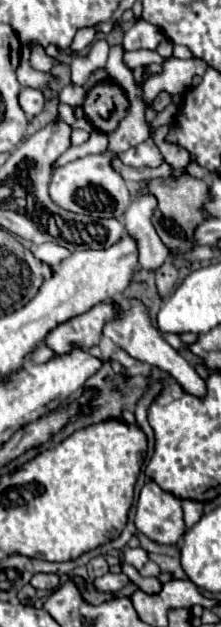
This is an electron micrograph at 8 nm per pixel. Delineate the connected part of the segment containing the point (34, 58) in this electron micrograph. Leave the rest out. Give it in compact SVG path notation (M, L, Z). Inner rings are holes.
M29 40L29 42L25 42L25 46L31 48L31 66L33 66L33 68L43 70L43 72L49 72L53 66L57 66L57 60L51 58L41 44Z

